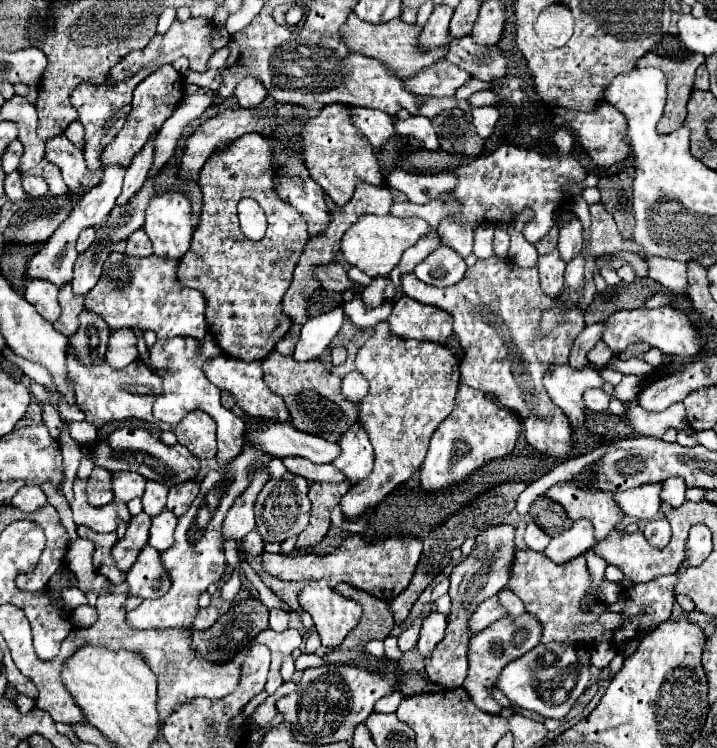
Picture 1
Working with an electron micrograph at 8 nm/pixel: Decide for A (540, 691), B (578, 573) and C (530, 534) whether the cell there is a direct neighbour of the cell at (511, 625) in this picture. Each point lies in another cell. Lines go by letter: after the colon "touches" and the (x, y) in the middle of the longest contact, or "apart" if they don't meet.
A: touches (514, 660)
B: touches (540, 622)
C: apart

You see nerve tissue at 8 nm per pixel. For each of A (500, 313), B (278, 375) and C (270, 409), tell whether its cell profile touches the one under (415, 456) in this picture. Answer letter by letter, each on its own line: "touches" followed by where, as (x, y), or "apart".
A: touches (459, 371)
B: touches (358, 411)
C: apart

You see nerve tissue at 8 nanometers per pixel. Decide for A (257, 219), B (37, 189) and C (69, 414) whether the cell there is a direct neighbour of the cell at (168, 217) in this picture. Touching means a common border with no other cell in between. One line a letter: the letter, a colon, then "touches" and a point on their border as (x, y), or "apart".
A: apart
B: apart
C: apart

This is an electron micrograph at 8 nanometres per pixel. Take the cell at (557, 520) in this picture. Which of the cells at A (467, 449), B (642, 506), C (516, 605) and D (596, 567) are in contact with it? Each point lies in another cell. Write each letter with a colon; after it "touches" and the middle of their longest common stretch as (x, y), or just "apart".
A: apart
B: apart
C: apart
D: apart

